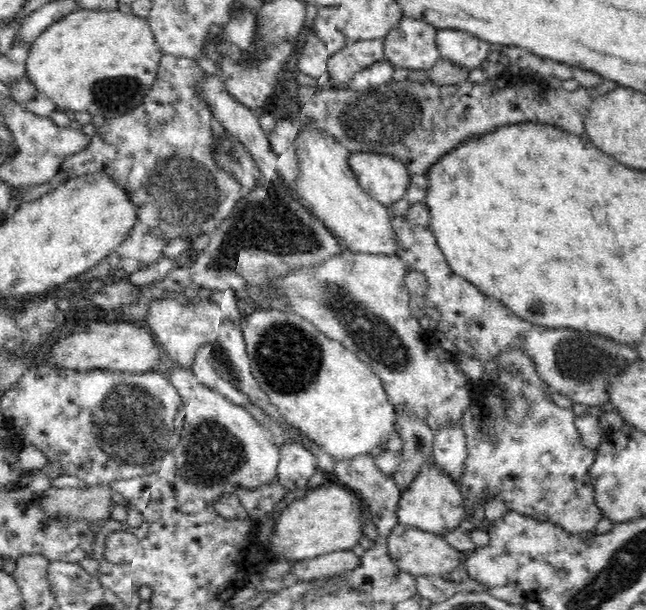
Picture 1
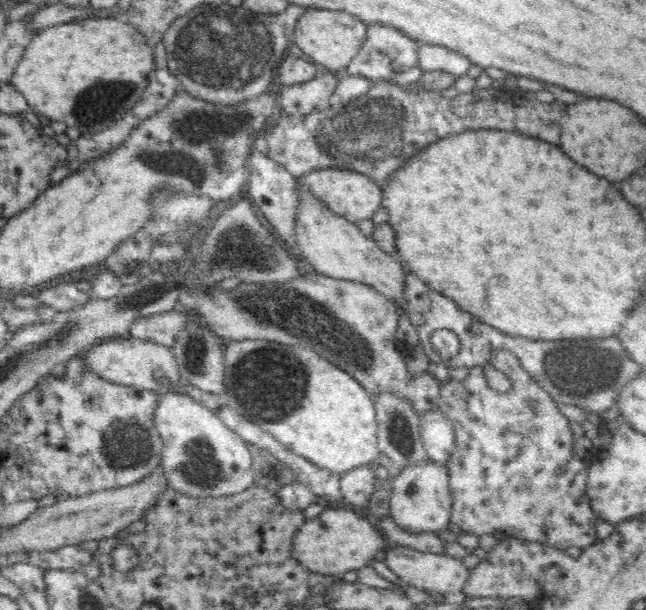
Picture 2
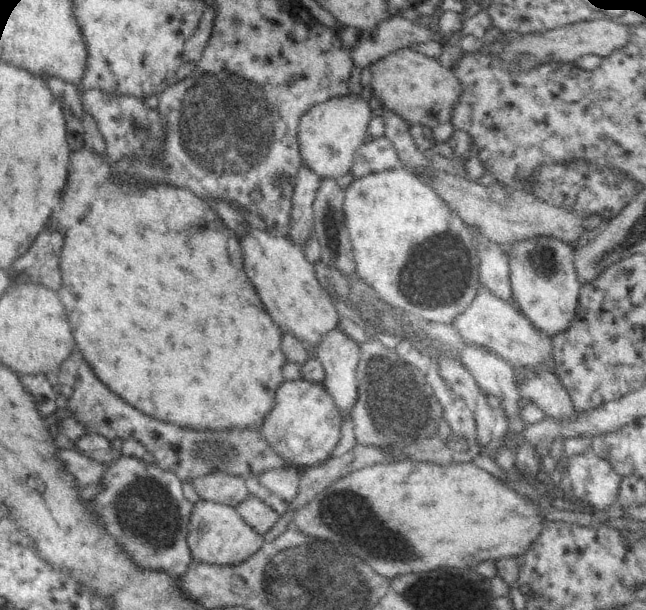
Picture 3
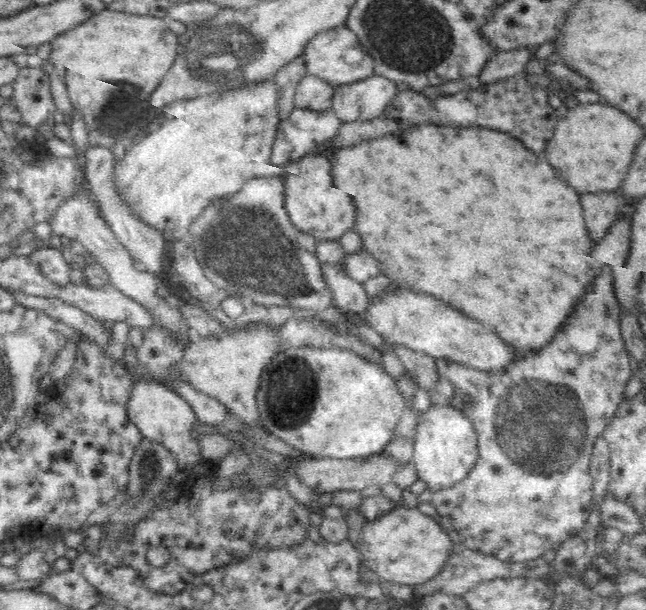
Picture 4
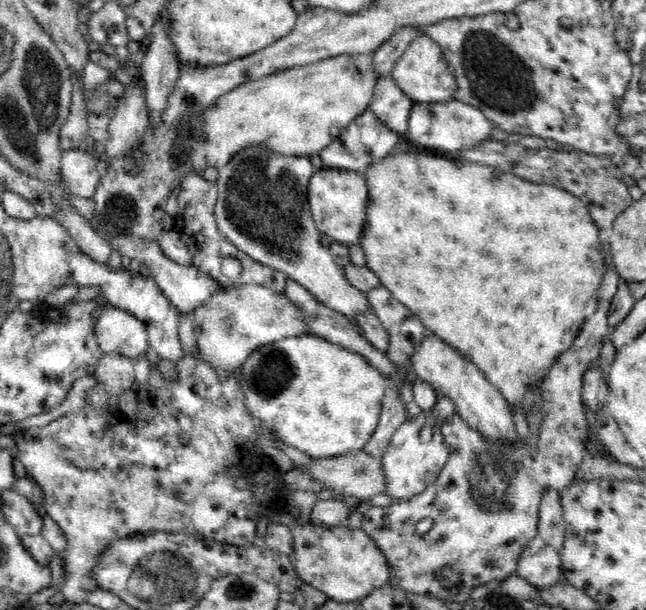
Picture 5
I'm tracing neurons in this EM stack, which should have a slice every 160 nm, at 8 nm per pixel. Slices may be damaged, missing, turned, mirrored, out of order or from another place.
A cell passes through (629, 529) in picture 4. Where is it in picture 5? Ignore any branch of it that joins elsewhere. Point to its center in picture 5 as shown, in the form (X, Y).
(541, 566)

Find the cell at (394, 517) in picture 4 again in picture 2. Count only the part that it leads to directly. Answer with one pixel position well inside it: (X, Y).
(338, 541)

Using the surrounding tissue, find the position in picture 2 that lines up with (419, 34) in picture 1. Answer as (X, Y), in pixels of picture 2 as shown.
(387, 50)

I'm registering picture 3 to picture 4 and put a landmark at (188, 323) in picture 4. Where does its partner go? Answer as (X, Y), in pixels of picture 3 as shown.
(487, 376)

